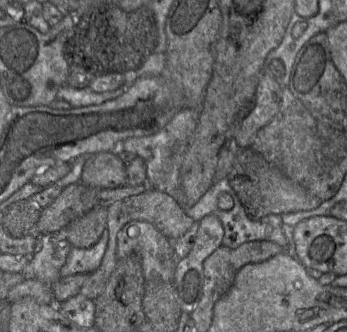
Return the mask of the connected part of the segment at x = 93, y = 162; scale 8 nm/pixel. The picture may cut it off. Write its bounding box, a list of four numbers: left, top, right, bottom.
[80,152,126,188]

